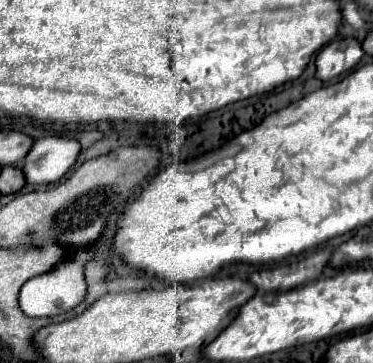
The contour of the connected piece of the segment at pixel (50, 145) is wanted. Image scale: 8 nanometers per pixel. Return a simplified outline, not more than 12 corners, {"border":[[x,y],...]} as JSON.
{"border":[[42,136],[22,162],[26,182],[52,184],[80,142]]}

